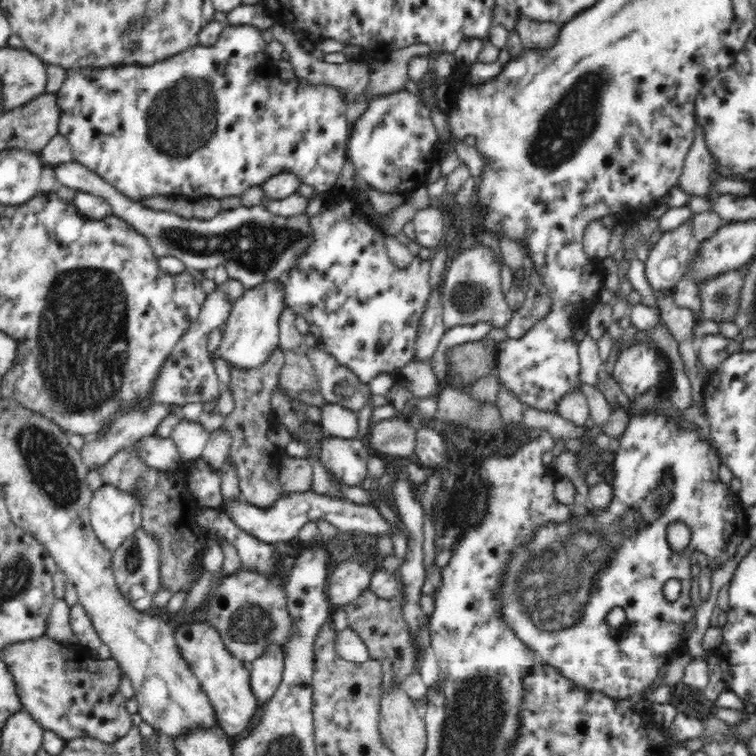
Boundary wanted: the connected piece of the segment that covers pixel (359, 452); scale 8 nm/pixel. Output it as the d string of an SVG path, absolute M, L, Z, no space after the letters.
M324 433L320 444L318 456L327 472L330 473L337 482L341 482L341 484L360 487L362 481L367 479L367 462L372 457L372 450L370 450L365 440L357 438L338 439Z

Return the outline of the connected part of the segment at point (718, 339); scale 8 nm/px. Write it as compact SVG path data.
M705 335L696 344L699 351L697 357L701 360L704 374L718 368L723 360L732 353L742 352L742 343L739 339L728 339L722 335Z

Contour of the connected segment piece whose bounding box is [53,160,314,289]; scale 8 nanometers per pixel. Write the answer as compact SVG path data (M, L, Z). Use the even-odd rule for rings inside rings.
M74 160L53 167L58 185L88 192L108 201L112 214L130 223L151 243L151 249L160 256L176 256L194 274L224 266L229 278L240 280L247 289L264 281L280 278L298 266L300 256L314 243L314 227L310 216L302 213L288 218L274 215L261 204L253 207L240 205L220 211L208 220L184 218L172 212L152 210L140 201L132 200L116 191L111 184Z

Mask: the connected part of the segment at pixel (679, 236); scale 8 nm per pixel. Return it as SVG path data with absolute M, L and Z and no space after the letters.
M693 216L678 228L662 232L661 238L651 248L645 264L645 274L656 292L671 289L682 280L688 268L689 252L693 247Z

